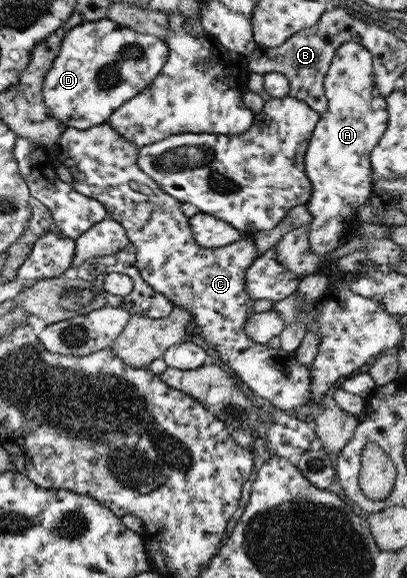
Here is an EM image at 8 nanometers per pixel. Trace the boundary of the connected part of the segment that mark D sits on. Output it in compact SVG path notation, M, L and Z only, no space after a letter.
M108 19L84 22L65 33L59 54L43 79L42 94L50 112L65 127L87 130L108 122L110 116L129 99L148 87L161 72L169 56L169 45L152 34L139 34Z

